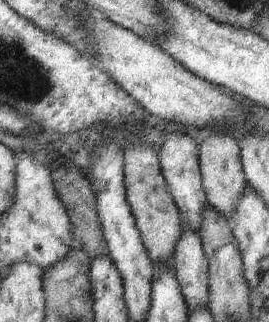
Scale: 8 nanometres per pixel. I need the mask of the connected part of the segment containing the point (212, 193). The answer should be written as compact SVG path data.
M216 133L206 138L199 147L199 161L209 200L208 204L214 211L219 212L227 222L232 220L235 206L238 205L244 190L243 168L240 168L238 145L228 134Z

